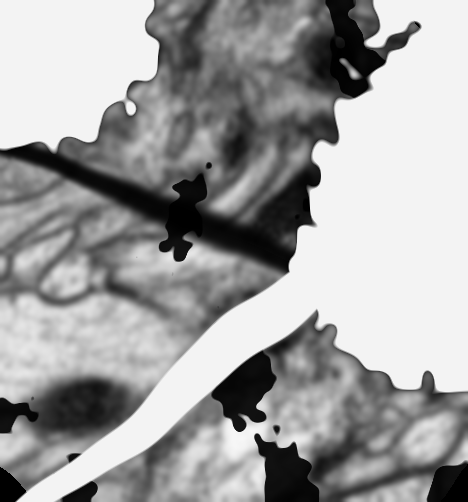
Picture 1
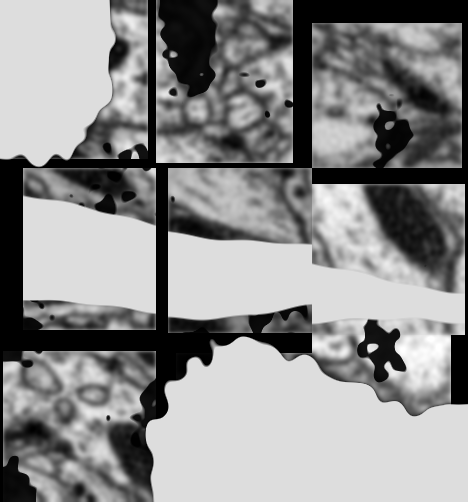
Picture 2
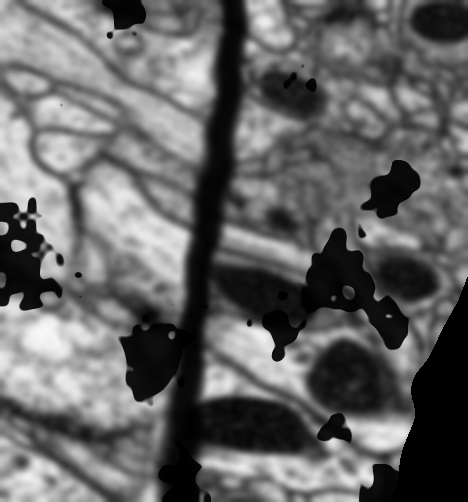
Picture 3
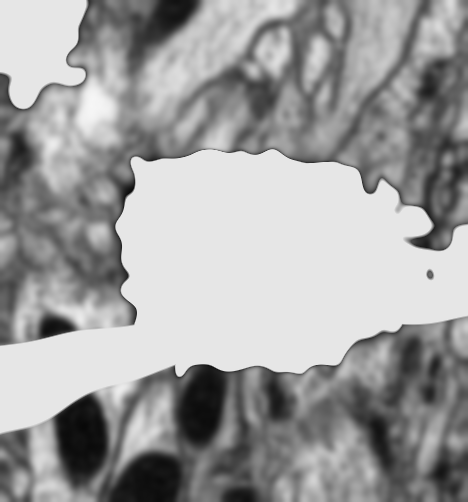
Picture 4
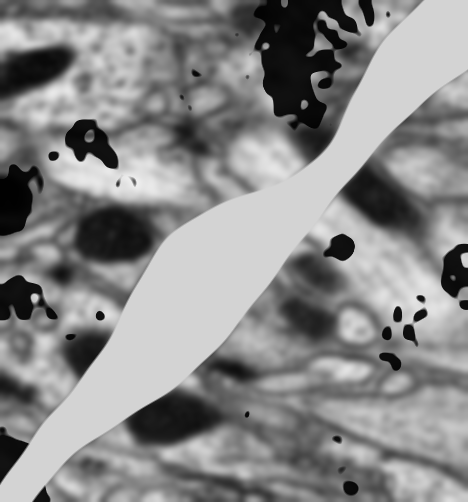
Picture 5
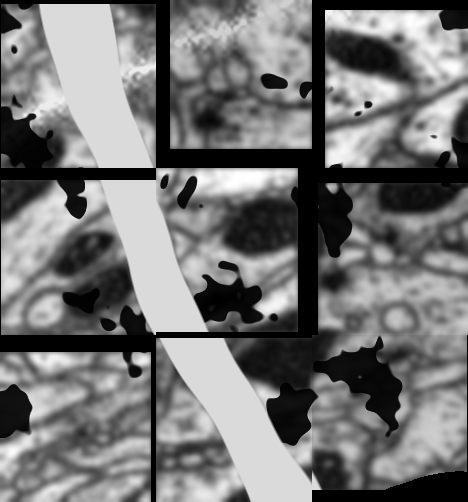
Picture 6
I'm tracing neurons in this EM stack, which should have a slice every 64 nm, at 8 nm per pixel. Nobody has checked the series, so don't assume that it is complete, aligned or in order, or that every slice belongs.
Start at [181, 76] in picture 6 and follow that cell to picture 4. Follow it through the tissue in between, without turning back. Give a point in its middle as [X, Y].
[102, 190]

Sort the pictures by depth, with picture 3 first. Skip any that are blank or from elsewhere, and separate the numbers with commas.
3, 1, 4, 2, 5, 6

